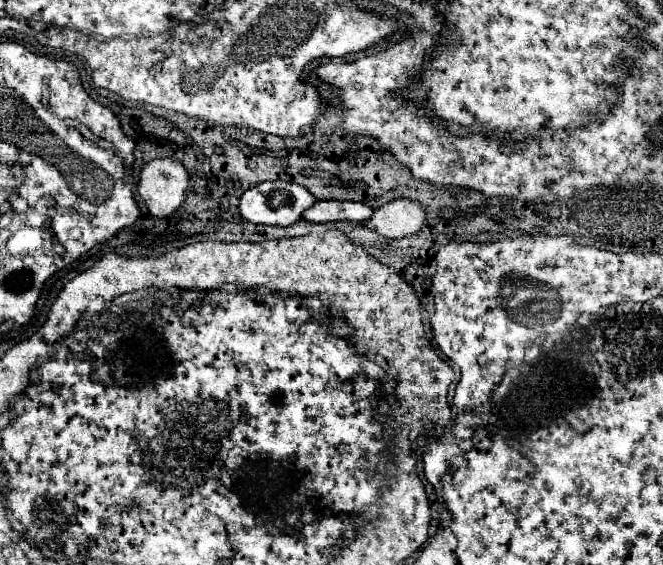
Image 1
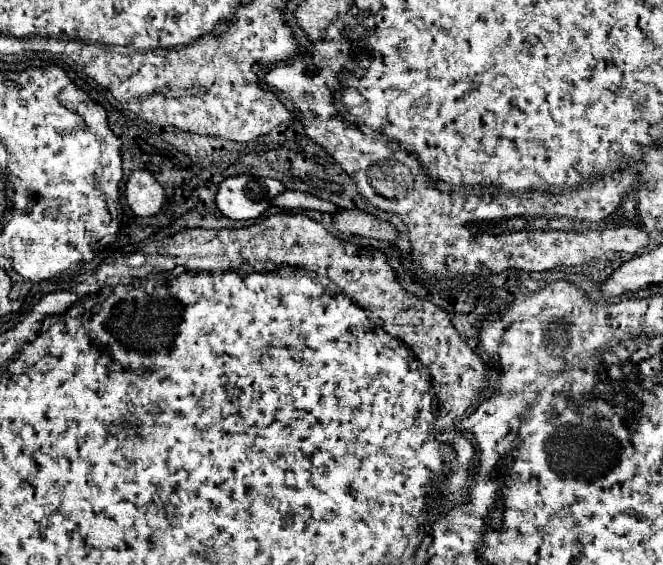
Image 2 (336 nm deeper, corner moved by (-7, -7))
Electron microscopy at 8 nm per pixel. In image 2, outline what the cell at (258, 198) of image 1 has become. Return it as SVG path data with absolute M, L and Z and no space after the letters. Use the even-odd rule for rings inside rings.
M234 175L226 177L224 181L218 183L218 193L216 193L216 205L226 215L228 219L258 219L266 209L268 201L280 193L284 185L272 177L254 177L254 175Z

